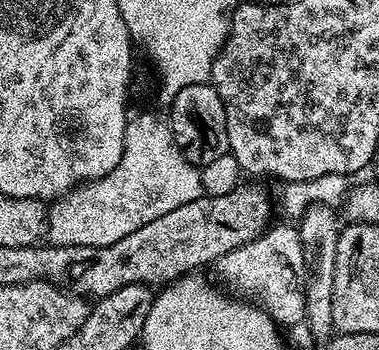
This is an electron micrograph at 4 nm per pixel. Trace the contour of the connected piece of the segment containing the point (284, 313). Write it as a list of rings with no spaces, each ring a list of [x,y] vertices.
[[[287,221],[282,222],[268,226],[267,230],[253,241],[225,253],[215,260],[213,267],[214,270],[219,270],[220,277],[224,279],[222,282],[232,292],[241,297],[253,298],[276,323],[287,328],[294,323],[302,324],[305,319],[307,266],[303,260],[298,226]]]

